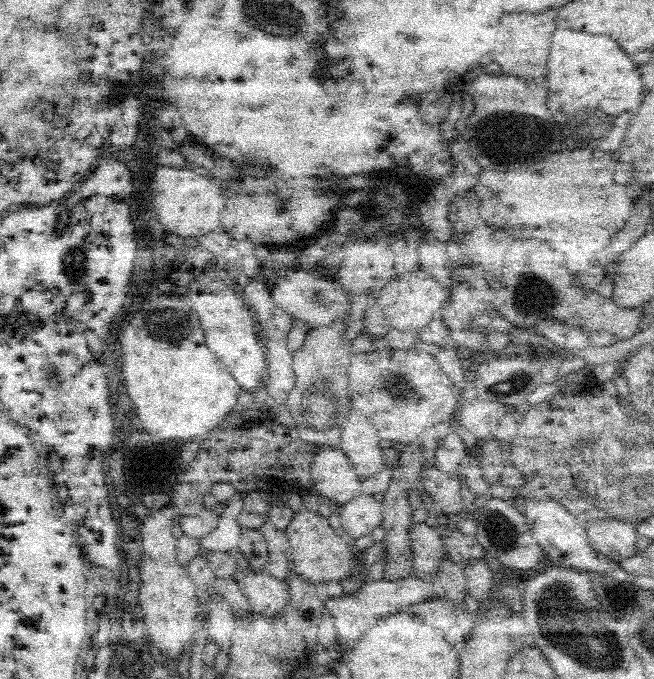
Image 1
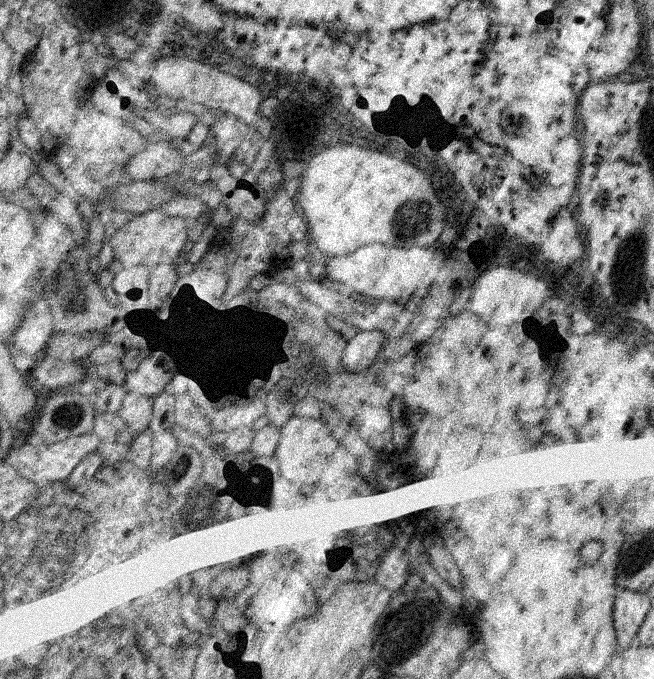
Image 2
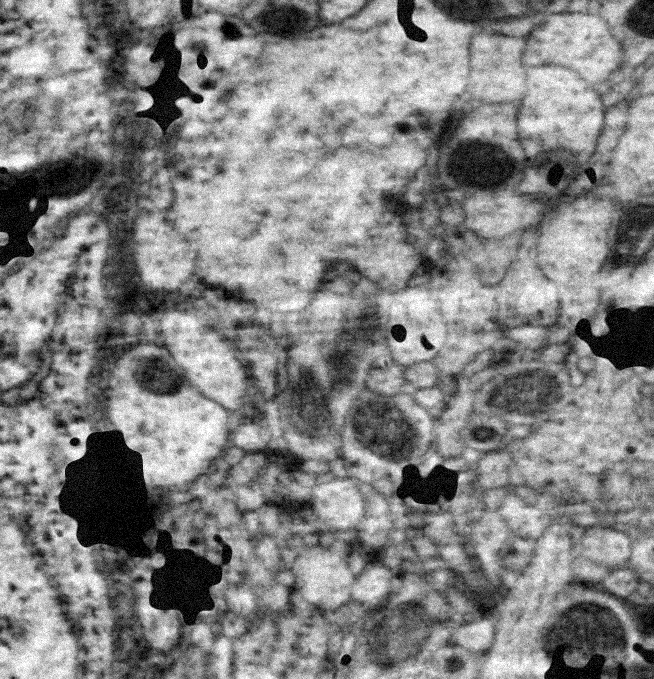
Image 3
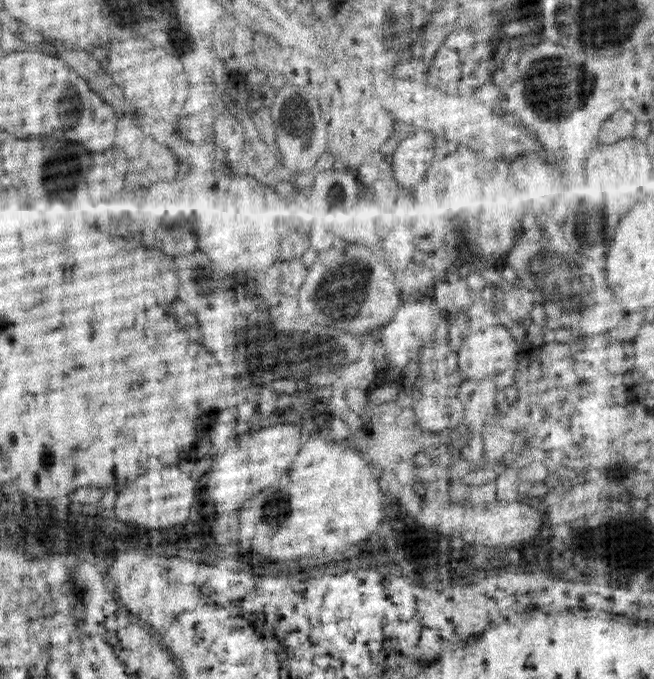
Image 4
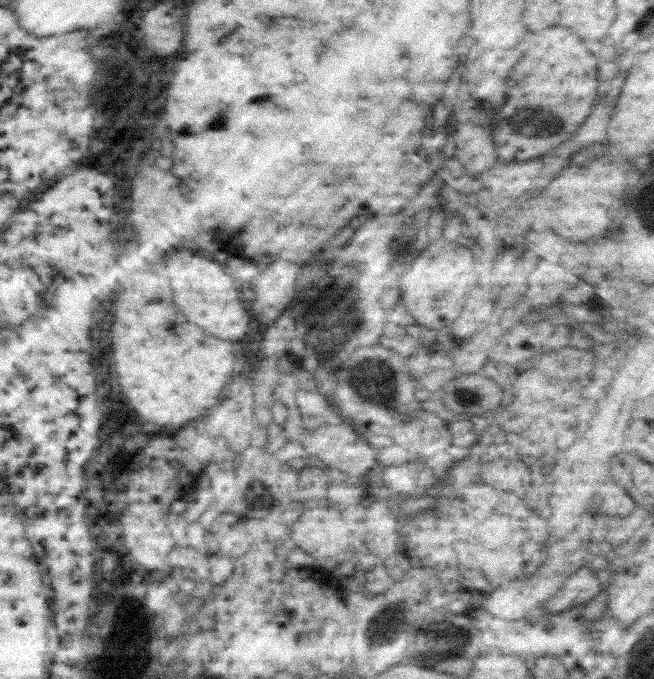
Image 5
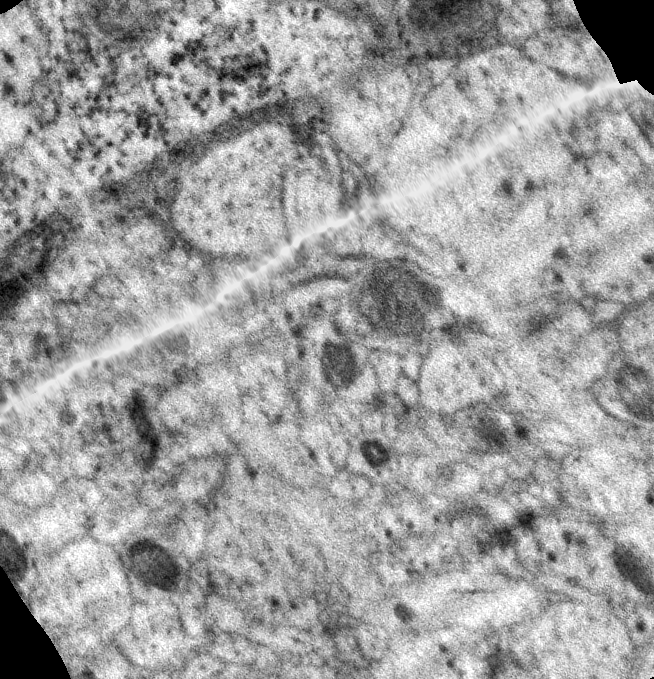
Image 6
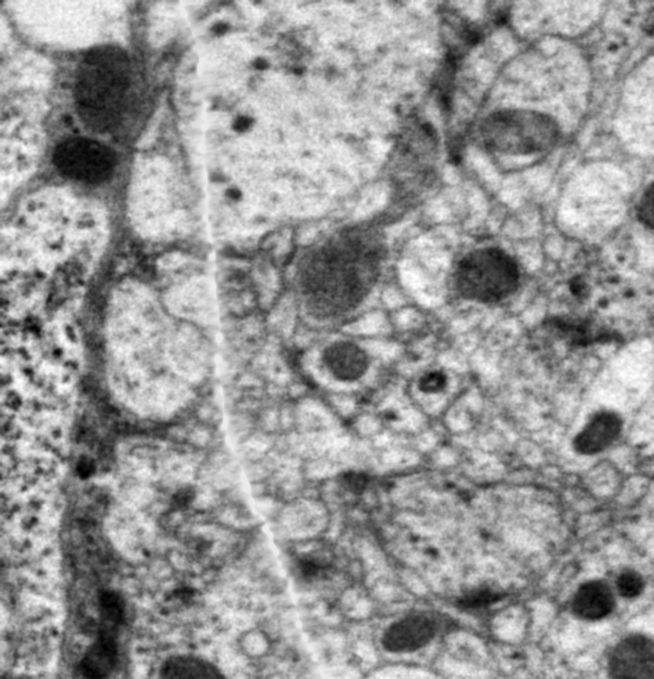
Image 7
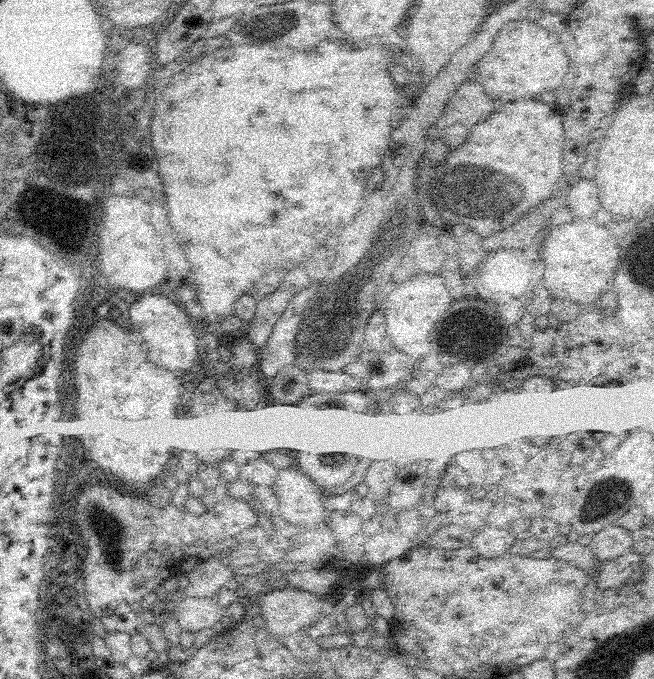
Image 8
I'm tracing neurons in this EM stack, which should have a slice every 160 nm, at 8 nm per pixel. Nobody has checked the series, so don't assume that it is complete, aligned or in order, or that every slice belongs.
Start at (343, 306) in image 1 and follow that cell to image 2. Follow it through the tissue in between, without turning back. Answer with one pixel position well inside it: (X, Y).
(363, 349)

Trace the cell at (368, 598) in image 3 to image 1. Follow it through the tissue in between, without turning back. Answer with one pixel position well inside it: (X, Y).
(360, 518)

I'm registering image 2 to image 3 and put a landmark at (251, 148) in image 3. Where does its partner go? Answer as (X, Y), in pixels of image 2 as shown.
(550, 419)

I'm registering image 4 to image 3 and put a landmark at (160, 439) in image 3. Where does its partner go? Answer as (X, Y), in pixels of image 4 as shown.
(341, 504)

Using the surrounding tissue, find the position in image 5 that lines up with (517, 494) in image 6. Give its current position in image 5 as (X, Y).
(573, 297)

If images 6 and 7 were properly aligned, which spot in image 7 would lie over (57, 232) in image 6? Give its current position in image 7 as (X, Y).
(92, 534)

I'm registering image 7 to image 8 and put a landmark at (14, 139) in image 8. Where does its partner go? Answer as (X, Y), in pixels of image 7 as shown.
(37, 90)

